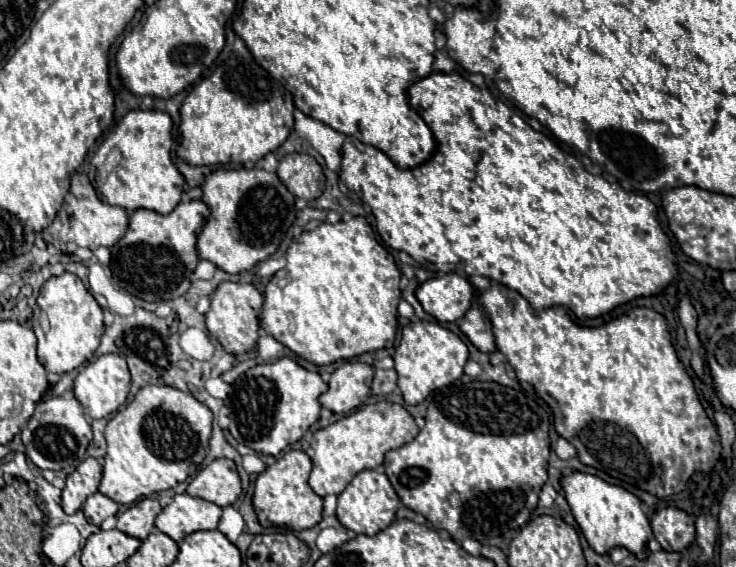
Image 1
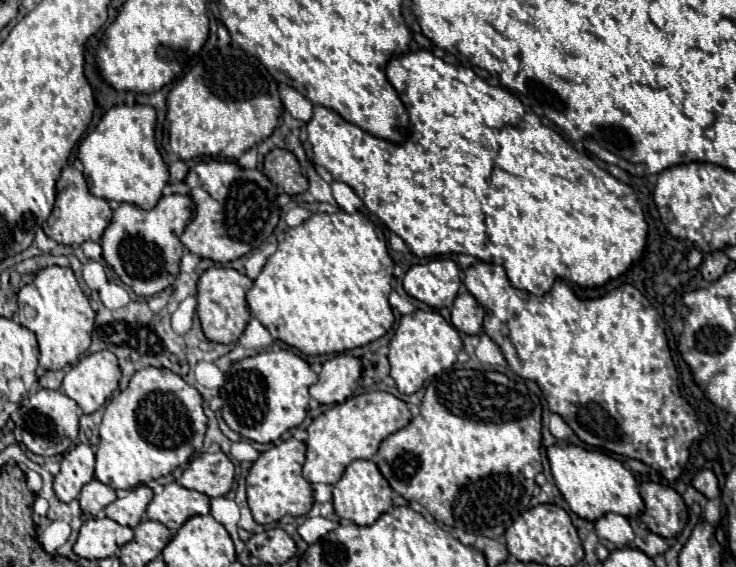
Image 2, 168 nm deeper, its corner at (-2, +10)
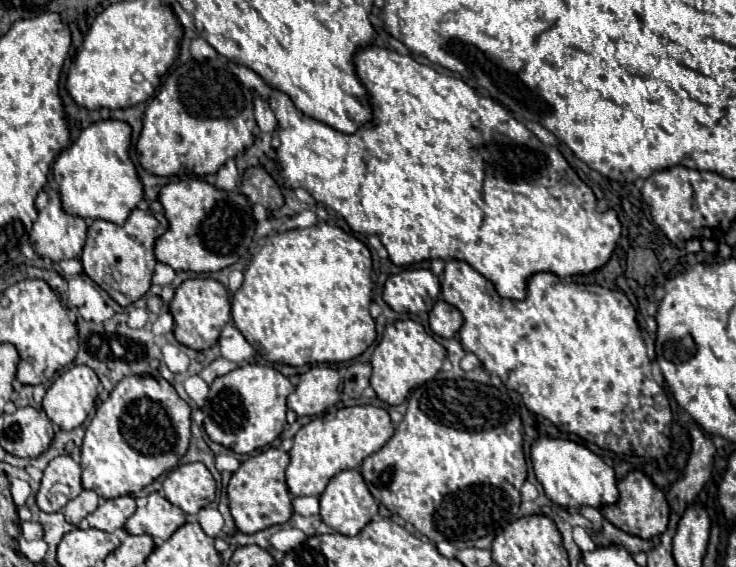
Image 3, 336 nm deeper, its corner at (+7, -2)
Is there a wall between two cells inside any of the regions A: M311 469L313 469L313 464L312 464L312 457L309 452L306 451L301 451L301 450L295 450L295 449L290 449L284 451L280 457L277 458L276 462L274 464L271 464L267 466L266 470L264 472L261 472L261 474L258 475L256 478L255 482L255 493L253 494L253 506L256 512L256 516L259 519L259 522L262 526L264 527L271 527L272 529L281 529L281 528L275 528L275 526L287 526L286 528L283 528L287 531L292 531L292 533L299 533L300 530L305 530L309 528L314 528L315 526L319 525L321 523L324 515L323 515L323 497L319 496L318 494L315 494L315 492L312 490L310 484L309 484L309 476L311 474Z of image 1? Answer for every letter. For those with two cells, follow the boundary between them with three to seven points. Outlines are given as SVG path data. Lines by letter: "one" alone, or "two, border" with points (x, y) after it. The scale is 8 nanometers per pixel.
A: one

